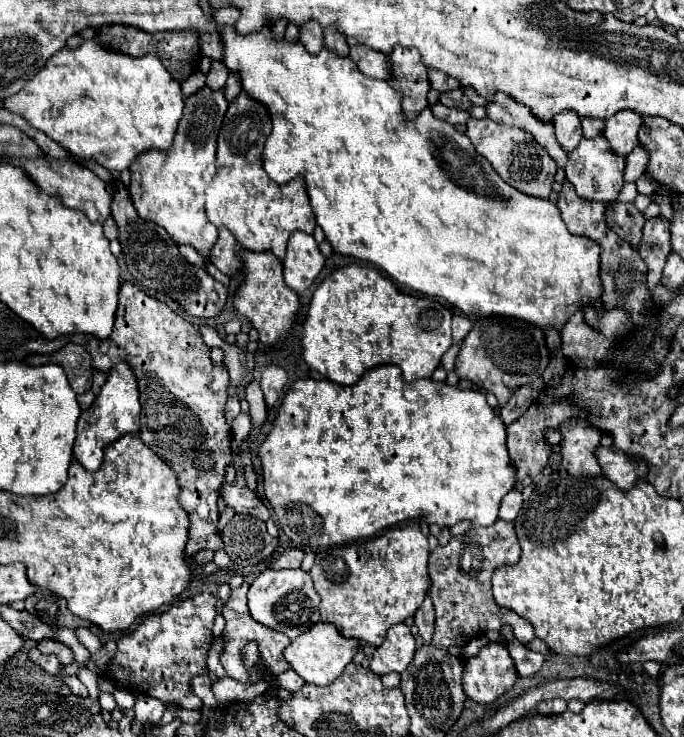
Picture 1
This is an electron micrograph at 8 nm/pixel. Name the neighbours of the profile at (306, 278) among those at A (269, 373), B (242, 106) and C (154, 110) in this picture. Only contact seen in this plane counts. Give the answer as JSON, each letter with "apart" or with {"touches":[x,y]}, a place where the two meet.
{"A":"apart","B":{"touches":[289,239]},"C":"apart"}

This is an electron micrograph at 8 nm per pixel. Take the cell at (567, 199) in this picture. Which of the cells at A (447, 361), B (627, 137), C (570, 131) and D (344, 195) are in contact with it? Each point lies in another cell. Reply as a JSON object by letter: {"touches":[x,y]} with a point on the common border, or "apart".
{"A":"apart","B":"apart","C":"apart","D":{"touches":[572,232]}}

